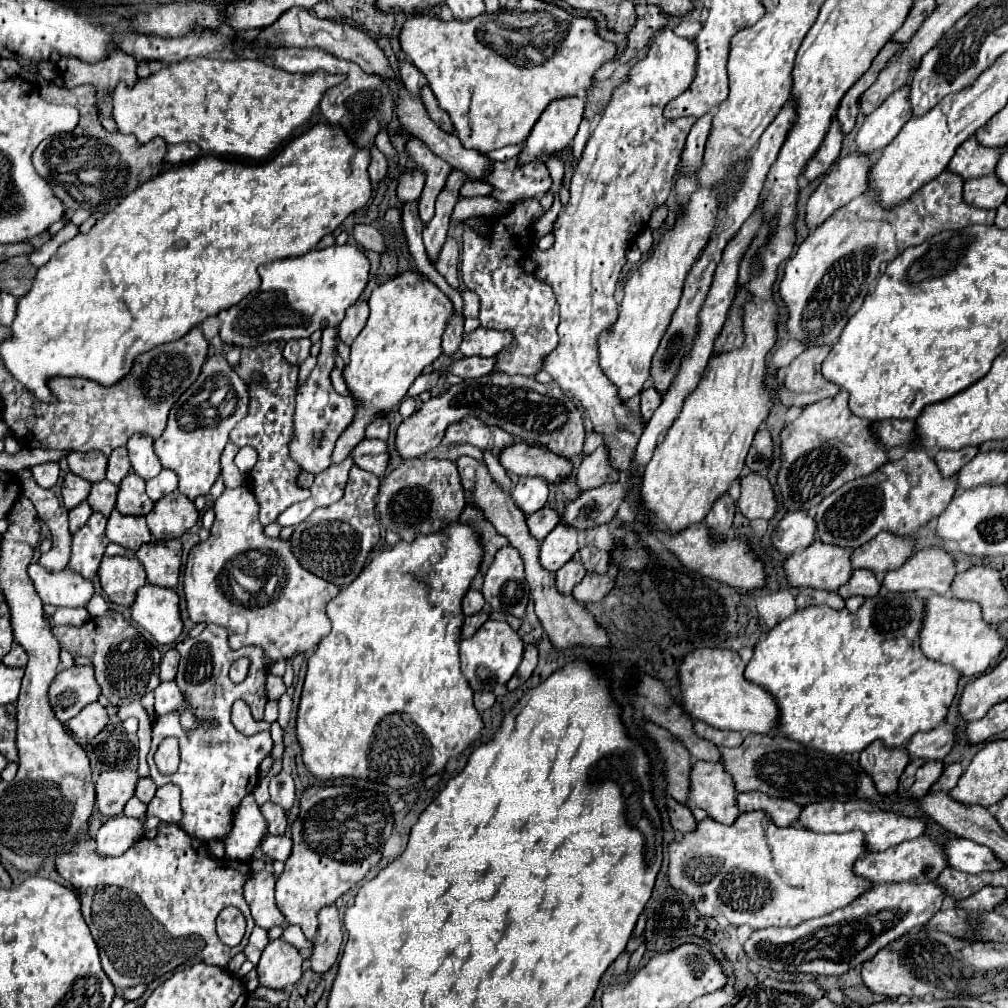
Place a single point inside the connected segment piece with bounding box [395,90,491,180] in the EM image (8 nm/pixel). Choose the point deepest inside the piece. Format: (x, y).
(410, 110)

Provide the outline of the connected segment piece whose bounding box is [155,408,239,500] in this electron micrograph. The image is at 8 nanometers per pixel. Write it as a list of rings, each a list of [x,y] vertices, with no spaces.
[[[181,408],[181,412],[183,412],[183,416],[175,416],[175,410],[173,410],[173,416],[171,416],[171,412],[169,412],[167,428],[165,428],[165,432],[155,440],[155,454],[159,456],[163,468],[169,468],[169,470],[173,470],[173,472],[179,476],[179,488],[177,488],[177,490],[179,490],[181,494],[185,494],[189,500],[195,500],[197,496],[209,494],[211,486],[215,484],[215,480],[217,480],[217,476],[219,476],[219,470],[221,470],[221,466],[219,466],[219,456],[221,456],[225,444],[229,442],[229,432],[231,432],[231,428],[237,424],[239,418],[233,416],[233,418],[221,420],[219,424],[187,428],[187,426],[185,426],[185,410]]]

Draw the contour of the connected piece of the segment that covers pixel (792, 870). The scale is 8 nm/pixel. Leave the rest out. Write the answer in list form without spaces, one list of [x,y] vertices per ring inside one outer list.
[[[745,812],[745,814],[739,814],[739,818],[725,826],[725,824],[719,824],[715,822],[713,818],[705,818],[705,820],[699,820],[695,830],[693,832],[685,832],[683,838],[677,842],[669,842],[669,870],[667,870],[667,878],[669,878],[669,886],[673,886],[675,890],[681,890],[691,902],[693,906],[697,908],[699,914],[703,916],[725,916],[725,920],[733,926],[739,926],[739,924],[747,924],[751,926],[753,930],[759,930],[759,928],[769,928],[769,926],[797,926],[805,920],[811,920],[811,918],[817,918],[817,916],[823,916],[823,914],[829,914],[841,906],[847,906],[849,902],[853,902],[853,898],[859,898],[871,884],[863,882],[861,878],[857,878],[851,870],[853,862],[865,852],[863,848],[863,834],[861,832],[845,832],[845,834],[817,834],[817,832],[811,832],[811,830],[799,830],[799,826],[789,826],[789,828],[779,828],[775,826],[773,822],[769,822],[769,816],[763,814],[763,812]]]

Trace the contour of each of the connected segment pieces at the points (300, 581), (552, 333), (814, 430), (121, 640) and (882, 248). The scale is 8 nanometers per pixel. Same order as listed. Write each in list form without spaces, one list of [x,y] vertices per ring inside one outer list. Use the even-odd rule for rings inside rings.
[[[227,488],[213,504],[213,510],[215,510],[215,522],[211,526],[209,540],[193,546],[187,556],[183,588],[185,588],[189,618],[195,624],[211,622],[223,626],[229,632],[229,646],[233,650],[241,646],[259,646],[273,660],[281,660],[281,658],[287,660],[295,652],[313,650],[317,642],[331,630],[331,622],[325,614],[325,606],[331,598],[337,596],[339,588],[301,568],[301,564],[297,564],[289,548],[289,542],[283,542],[279,538],[273,540],[263,534],[263,526],[259,522],[257,498],[247,488],[235,488],[235,490]],[[253,550],[261,554],[275,554],[281,560],[279,568],[283,570],[283,574],[279,576],[281,578],[277,586],[279,594],[273,602],[265,606],[245,608],[243,604],[239,604],[237,600],[229,598],[223,592],[221,576],[227,564],[231,564],[237,556]]]
[[[529,198],[505,214],[491,218],[493,234],[489,238],[479,236],[477,232],[465,226],[463,232],[463,254],[461,254],[461,278],[469,290],[473,290],[481,300],[479,320],[483,328],[511,330],[515,334],[515,344],[497,354],[497,370],[507,374],[533,376],[541,368],[541,358],[549,354],[559,342],[557,324],[559,324],[559,306],[555,302],[553,290],[533,278],[523,274],[519,268],[519,258],[527,250],[531,236],[531,224],[543,214],[543,208],[535,198]],[[521,246],[525,246],[521,250]]]
[[[841,390],[833,398],[809,404],[795,422],[783,428],[777,484],[781,492],[781,506],[787,512],[813,510],[817,502],[841,488],[845,482],[867,476],[887,462],[885,450],[869,438],[869,430],[865,432],[869,422],[851,414],[847,400],[849,394]]]
[[[111,612],[109,618],[91,618],[81,628],[53,626],[51,632],[57,638],[61,650],[71,652],[73,656],[91,658],[95,666],[97,684],[101,686],[101,694],[113,706],[137,702],[141,700],[141,696],[145,696],[147,692],[155,690],[161,684],[157,674],[157,666],[161,662],[159,648],[117,612]]]
[[[941,172],[935,180],[925,184],[917,194],[913,194],[907,202],[893,210],[881,210],[873,200],[863,194],[855,198],[847,206],[843,206],[837,214],[825,220],[819,228],[815,228],[799,246],[797,254],[787,260],[785,276],[779,284],[779,296],[787,306],[787,322],[785,328],[797,342],[811,346],[833,346],[839,340],[841,330],[849,322],[849,318],[863,306],[867,288],[879,276],[879,264],[891,262],[909,246],[917,246],[921,242],[931,240],[935,234],[945,230],[963,230],[973,224],[993,224],[995,210],[979,210],[967,206],[963,202],[963,180],[951,172]]]

